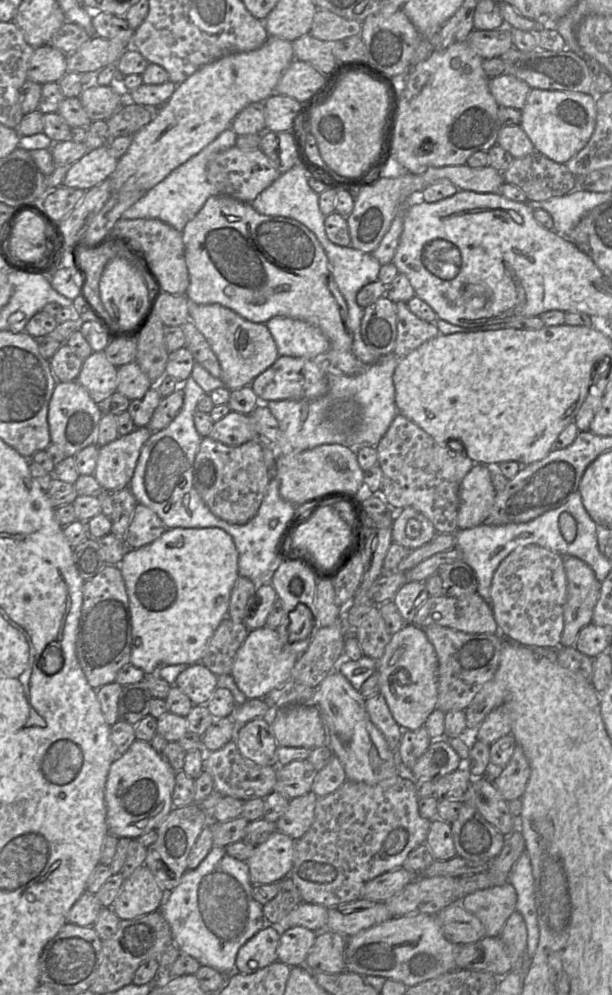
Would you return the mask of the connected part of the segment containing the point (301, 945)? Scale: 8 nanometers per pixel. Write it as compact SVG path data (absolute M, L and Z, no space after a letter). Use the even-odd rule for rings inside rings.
M294 926L281 930L277 949L278 961L290 967L305 965L316 937L317 933L315 931L303 926Z

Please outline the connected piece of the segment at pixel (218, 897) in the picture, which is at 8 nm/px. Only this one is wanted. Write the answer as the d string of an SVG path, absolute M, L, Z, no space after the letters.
M212 847L205 859L193 870L187 870L180 883L166 893L160 910L168 922L173 943L182 954L194 957L202 966L209 966L226 975L236 971L236 957L239 949L268 923L263 914L263 905L252 895L253 884L249 867L245 861L229 856L225 847Z

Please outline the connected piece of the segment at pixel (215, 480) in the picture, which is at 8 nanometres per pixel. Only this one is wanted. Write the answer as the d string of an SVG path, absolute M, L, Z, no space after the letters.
M203 437L193 466L193 484L209 510L218 518L235 525L244 525L254 518L273 476L264 460L264 444L254 439L239 446L228 446L211 437Z

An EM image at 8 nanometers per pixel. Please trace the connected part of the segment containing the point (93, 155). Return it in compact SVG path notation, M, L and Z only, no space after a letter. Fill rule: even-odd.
M108 144L88 151L69 166L62 185L88 191L111 176L118 160L110 154Z

